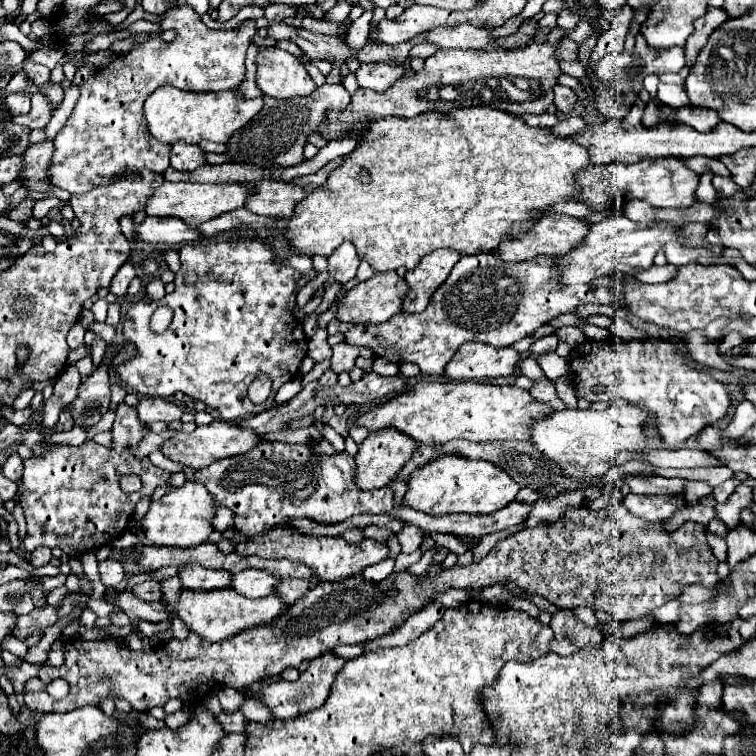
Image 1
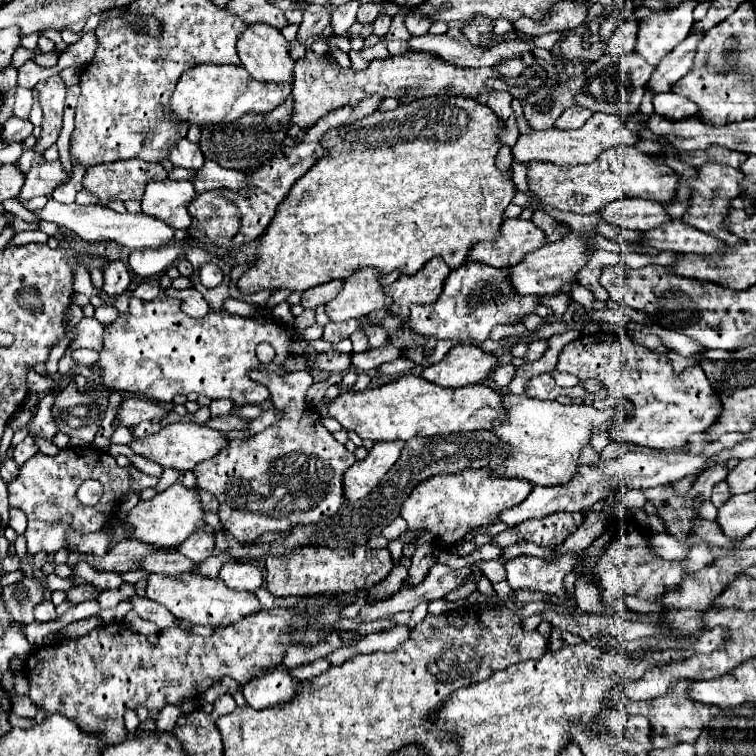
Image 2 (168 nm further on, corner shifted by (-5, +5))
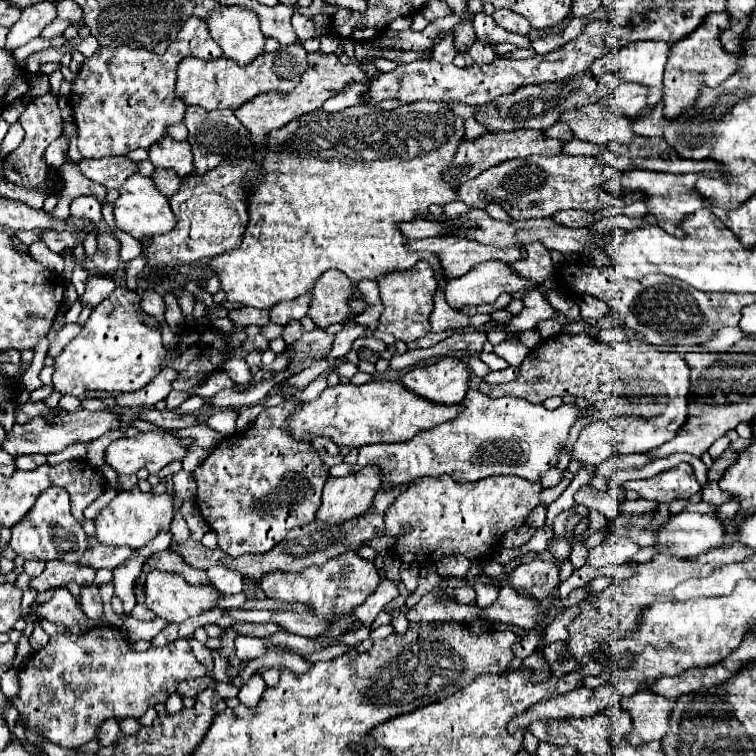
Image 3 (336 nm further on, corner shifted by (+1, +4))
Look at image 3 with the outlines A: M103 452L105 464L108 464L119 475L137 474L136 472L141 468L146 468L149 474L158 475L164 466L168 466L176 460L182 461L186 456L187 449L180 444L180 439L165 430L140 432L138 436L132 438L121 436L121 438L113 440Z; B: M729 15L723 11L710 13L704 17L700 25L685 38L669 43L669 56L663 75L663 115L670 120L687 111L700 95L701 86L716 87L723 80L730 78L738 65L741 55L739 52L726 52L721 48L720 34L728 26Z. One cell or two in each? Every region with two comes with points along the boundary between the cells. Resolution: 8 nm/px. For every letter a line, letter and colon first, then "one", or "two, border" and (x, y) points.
A: one
B: one

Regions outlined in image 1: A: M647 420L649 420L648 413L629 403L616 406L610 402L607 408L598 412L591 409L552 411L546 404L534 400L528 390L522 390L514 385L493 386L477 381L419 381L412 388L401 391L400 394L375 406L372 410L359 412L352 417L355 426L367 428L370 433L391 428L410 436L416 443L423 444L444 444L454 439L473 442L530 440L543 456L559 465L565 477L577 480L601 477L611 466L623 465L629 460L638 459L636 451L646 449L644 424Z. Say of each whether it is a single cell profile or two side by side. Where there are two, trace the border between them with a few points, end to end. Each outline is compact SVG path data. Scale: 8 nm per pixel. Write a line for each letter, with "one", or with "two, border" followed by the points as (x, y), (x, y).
A: two, border (552, 411), (537, 417), (529, 425), (530, 439)

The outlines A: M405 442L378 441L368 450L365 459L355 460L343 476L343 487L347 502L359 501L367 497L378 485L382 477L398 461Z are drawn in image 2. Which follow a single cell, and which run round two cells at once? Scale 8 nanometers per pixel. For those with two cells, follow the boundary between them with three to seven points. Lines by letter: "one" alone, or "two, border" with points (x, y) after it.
A: one

